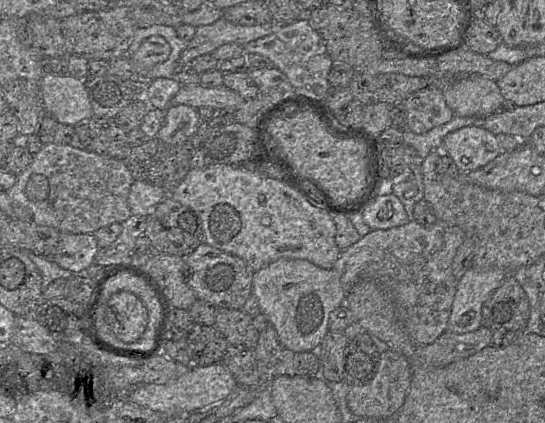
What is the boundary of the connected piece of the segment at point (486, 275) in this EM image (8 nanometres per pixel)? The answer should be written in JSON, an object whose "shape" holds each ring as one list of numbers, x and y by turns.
{"shape":[[473,267,468,268,458,281,454,295,447,330,457,334,475,331,481,324,482,306,491,292,497,289,509,273,500,269,478,271]]}

